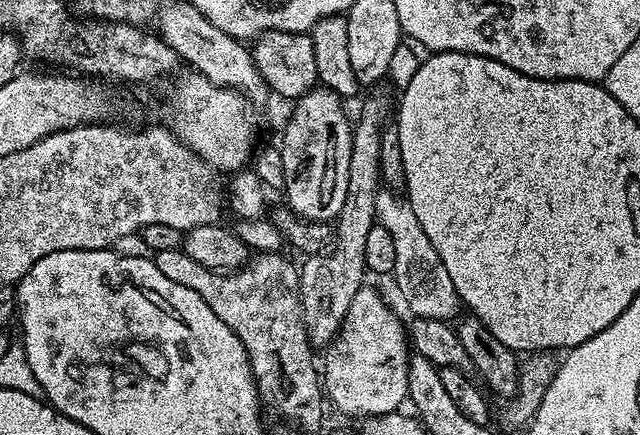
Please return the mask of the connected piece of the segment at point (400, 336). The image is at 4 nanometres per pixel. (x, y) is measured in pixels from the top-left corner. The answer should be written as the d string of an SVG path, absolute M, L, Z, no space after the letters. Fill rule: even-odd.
M364 287L360 291L356 291L356 295L352 295L352 303L348 303L348 311L342 320L342 326L338 329L338 334L334 336L333 341L330 342L326 353L326 369L324 365L324 391L338 391L340 399L344 401L344 405L354 407L348 411L354 411L354 419L365 419L367 417L379 417L382 413L393 413L399 408L401 401L407 400L406 392L408 391L408 363L410 362L411 350L408 348L408 329L396 314L390 310L390 305L377 293L376 290L370 287Z

